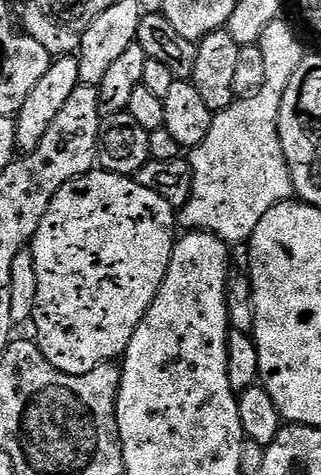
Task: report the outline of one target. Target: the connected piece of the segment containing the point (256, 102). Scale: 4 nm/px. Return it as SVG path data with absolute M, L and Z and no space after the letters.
M281 17L272 21L263 31L259 42L267 67L263 89L255 97L237 99L229 107L216 112L211 133L207 133L201 144L188 152L187 158L193 170L193 189L187 205L179 209L179 223L186 232L206 231L230 245L248 244L249 238L255 233L255 225L263 221L267 209L275 209L275 205L285 202L294 194L293 178L285 160L283 145L279 141L279 109L283 93L287 93L287 85L291 77L295 77L295 69L299 69L303 50L296 33L284 21Z

